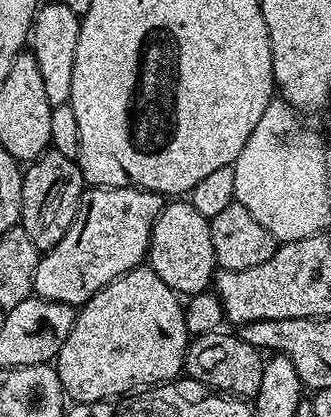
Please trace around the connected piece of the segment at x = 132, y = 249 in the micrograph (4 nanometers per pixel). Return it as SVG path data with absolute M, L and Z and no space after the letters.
M132 184L86 188L81 194L81 208L77 211L77 218L71 223L67 235L63 235L57 246L42 256L35 273L34 294L77 305L88 301L115 278L138 268L146 260L149 241L153 238L153 226L163 212L161 199L163 197L160 192L151 188L134 187Z

